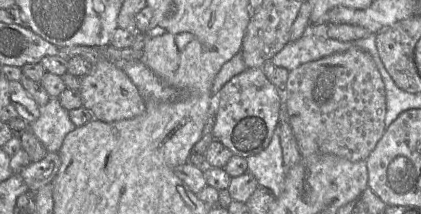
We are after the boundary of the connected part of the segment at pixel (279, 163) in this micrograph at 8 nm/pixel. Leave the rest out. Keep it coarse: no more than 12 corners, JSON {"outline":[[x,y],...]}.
{"outline":[[279,123],[269,145],[246,158],[261,187],[284,189]]}

